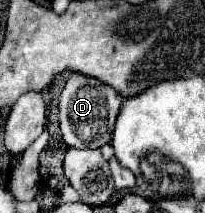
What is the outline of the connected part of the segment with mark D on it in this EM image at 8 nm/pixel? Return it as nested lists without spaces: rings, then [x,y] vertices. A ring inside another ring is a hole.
[[[73,72],[61,92],[59,98],[59,114],[61,114],[61,134],[67,146],[71,148],[89,148],[89,150],[97,150],[105,144],[111,142],[113,138],[113,126],[115,126],[115,118],[119,114],[123,96],[111,88],[109,84]]]

